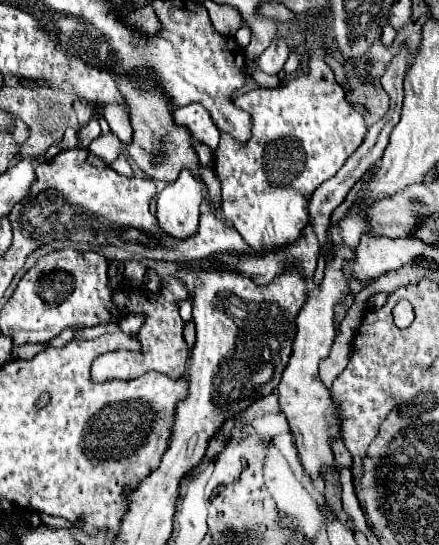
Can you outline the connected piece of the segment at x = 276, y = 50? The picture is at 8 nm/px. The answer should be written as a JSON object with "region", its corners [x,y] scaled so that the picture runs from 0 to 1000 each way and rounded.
{"region":[[[626,73],[590,103],[585,121],[590,121],[590,128],[599,128],[608,136],[636,136],[645,128],[645,117],[649,117],[654,103],[658,103],[658,84],[649,81],[649,73]]]}

